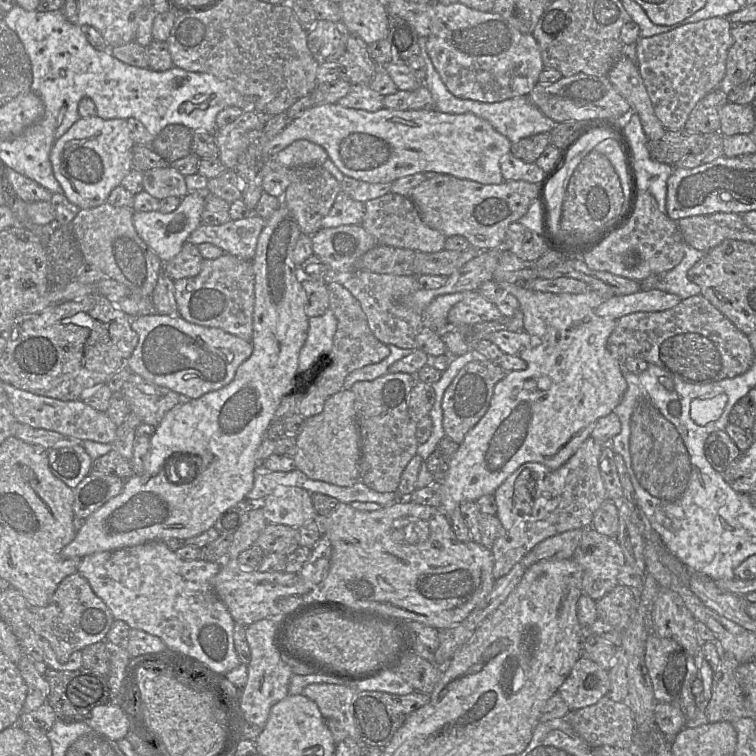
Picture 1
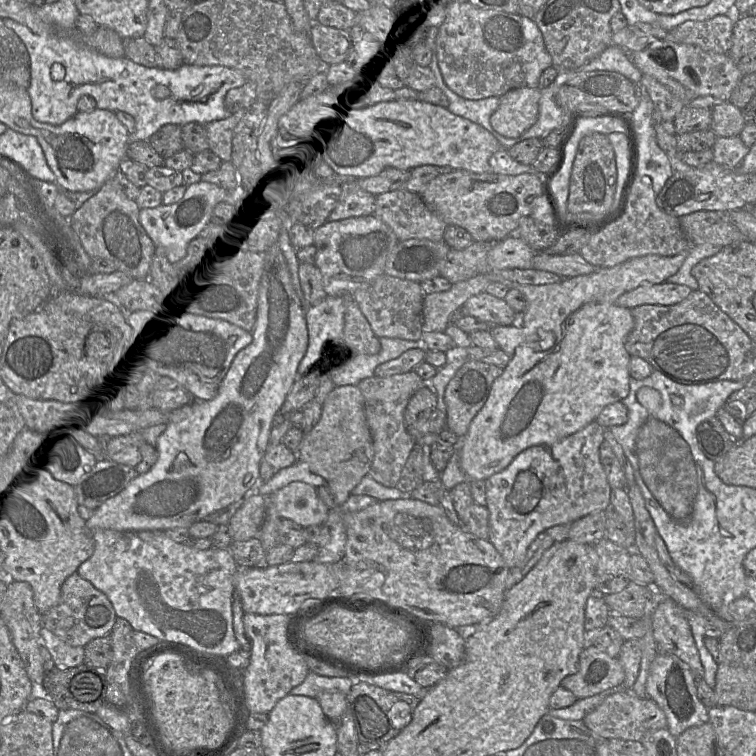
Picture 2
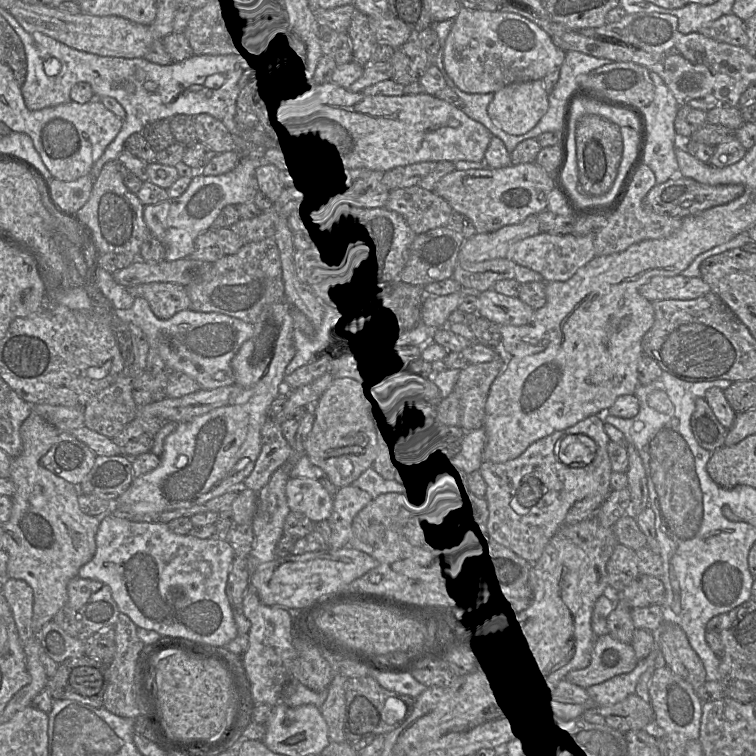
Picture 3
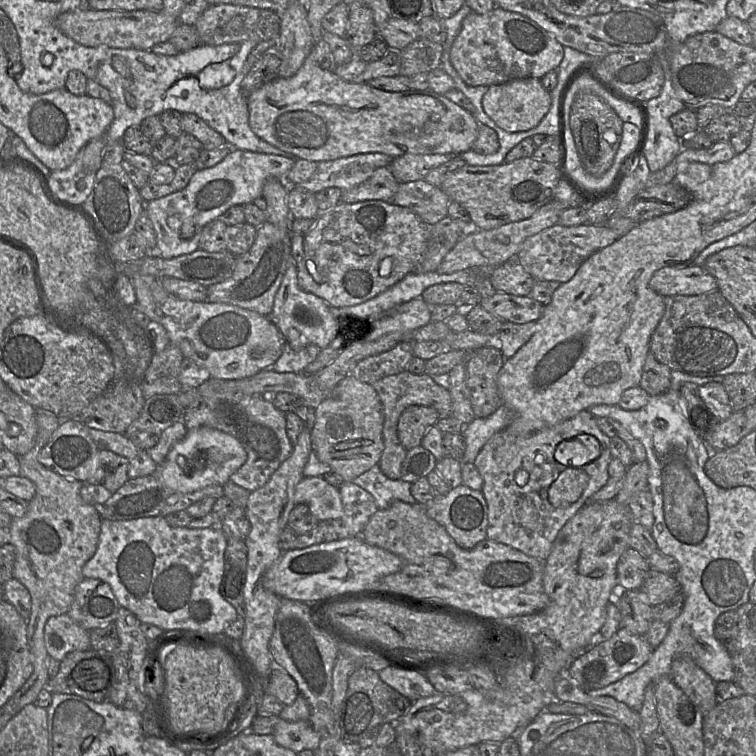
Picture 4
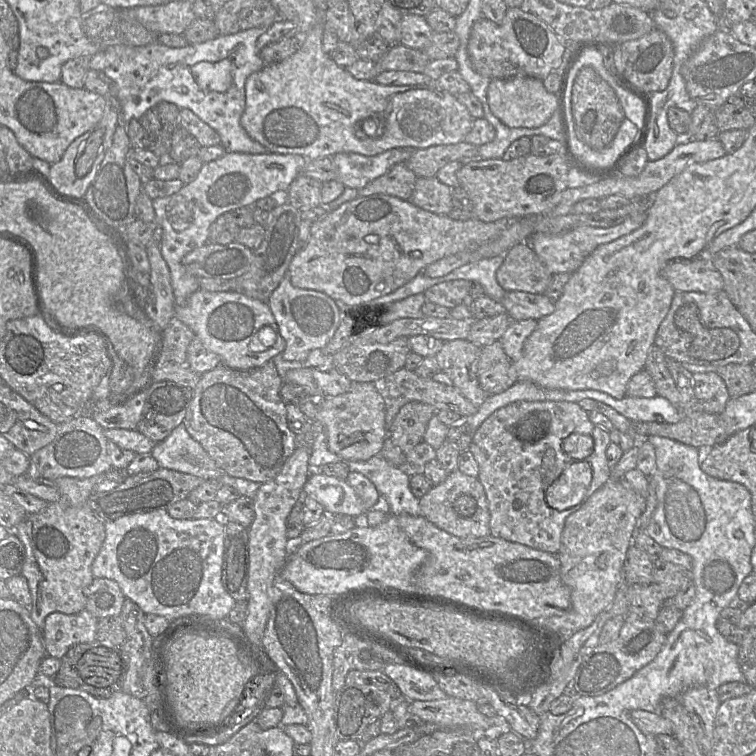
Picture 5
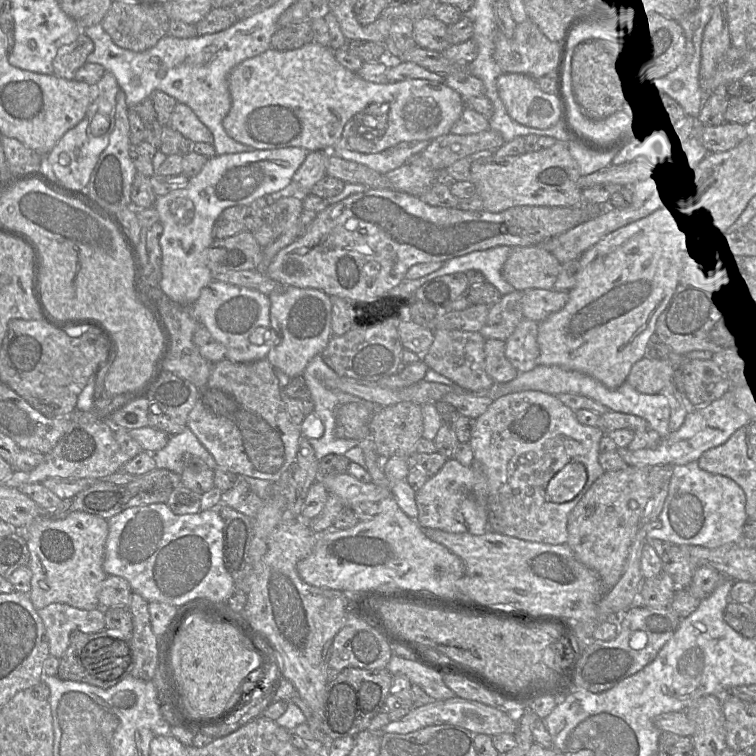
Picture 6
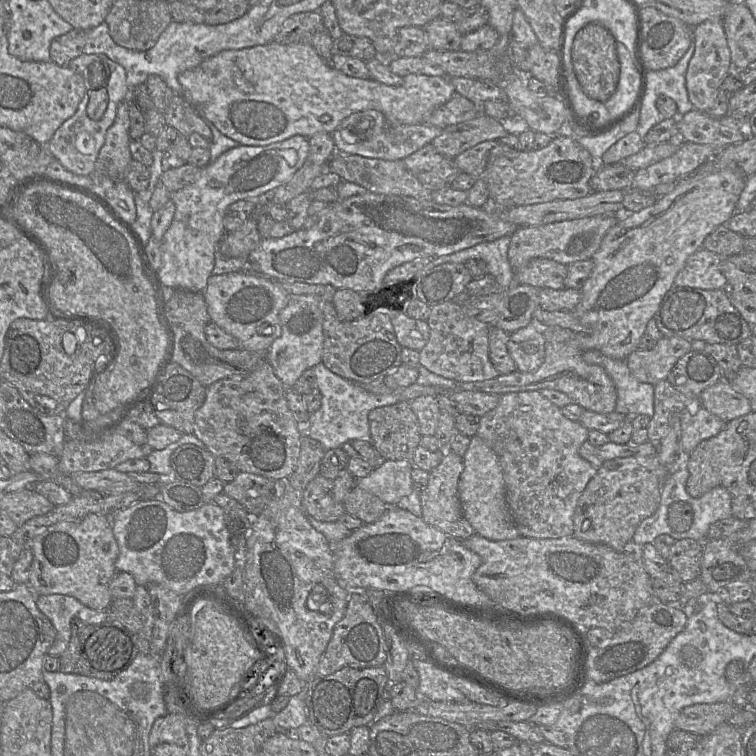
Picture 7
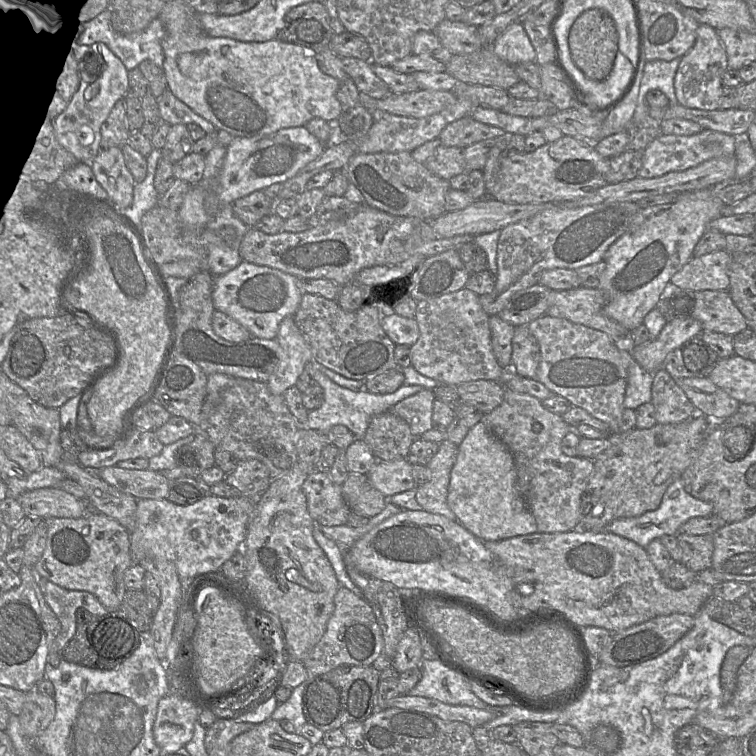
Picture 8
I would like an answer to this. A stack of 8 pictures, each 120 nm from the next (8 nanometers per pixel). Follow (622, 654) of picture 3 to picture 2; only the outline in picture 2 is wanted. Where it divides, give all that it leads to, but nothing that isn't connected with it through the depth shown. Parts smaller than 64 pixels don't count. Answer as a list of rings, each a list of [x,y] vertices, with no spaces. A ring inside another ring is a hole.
[[[595,645],[585,646],[579,655],[579,670],[565,677],[560,686],[571,691],[577,699],[587,698],[611,688],[620,688],[625,680],[625,671],[618,658],[610,657]]]

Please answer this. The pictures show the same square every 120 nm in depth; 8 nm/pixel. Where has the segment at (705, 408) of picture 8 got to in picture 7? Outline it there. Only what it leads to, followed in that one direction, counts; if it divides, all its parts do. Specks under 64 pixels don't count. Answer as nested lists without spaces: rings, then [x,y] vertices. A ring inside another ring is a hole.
[[[724,379],[706,388],[698,403],[724,422],[752,412],[749,400]]]

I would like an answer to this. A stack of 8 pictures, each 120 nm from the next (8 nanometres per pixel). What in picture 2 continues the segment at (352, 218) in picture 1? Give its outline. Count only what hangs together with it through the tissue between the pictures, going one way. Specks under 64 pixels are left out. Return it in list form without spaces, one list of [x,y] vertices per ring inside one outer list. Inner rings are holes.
[[[356,179],[346,180],[341,184],[339,200],[327,221],[372,215],[375,208],[375,197],[363,190]]]

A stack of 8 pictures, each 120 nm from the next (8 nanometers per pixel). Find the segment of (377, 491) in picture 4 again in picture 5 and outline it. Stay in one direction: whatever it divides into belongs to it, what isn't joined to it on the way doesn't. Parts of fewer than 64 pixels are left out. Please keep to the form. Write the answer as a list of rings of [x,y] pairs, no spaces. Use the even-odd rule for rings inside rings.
[[[376,455],[366,461],[347,462],[350,471],[356,471],[367,477],[383,498],[385,512],[390,515],[409,514],[419,516],[419,499],[410,489],[410,477],[389,463],[382,455]]]

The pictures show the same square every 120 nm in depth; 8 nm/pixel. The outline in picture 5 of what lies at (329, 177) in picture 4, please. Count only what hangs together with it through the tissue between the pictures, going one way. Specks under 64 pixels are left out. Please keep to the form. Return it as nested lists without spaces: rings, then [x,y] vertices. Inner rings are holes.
[[[399,147],[375,156],[351,152],[335,154],[332,159],[337,168],[336,180],[345,187],[360,190],[395,164],[405,163],[414,152],[412,147]]]

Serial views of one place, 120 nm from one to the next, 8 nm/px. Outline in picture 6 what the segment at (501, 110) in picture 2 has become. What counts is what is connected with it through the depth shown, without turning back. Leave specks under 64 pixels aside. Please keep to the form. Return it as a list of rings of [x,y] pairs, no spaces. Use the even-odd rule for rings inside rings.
[[[502,73],[497,79],[497,89],[508,115],[524,126],[548,129],[561,120],[558,95],[543,92],[530,76]]]

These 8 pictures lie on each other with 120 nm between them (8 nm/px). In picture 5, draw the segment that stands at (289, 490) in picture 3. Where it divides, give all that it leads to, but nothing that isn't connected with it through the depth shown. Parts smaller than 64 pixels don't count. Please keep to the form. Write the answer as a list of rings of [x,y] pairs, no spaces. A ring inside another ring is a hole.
[[[314,471],[303,486],[305,495],[317,500],[326,511],[363,519],[365,507],[354,489],[346,482]]]

